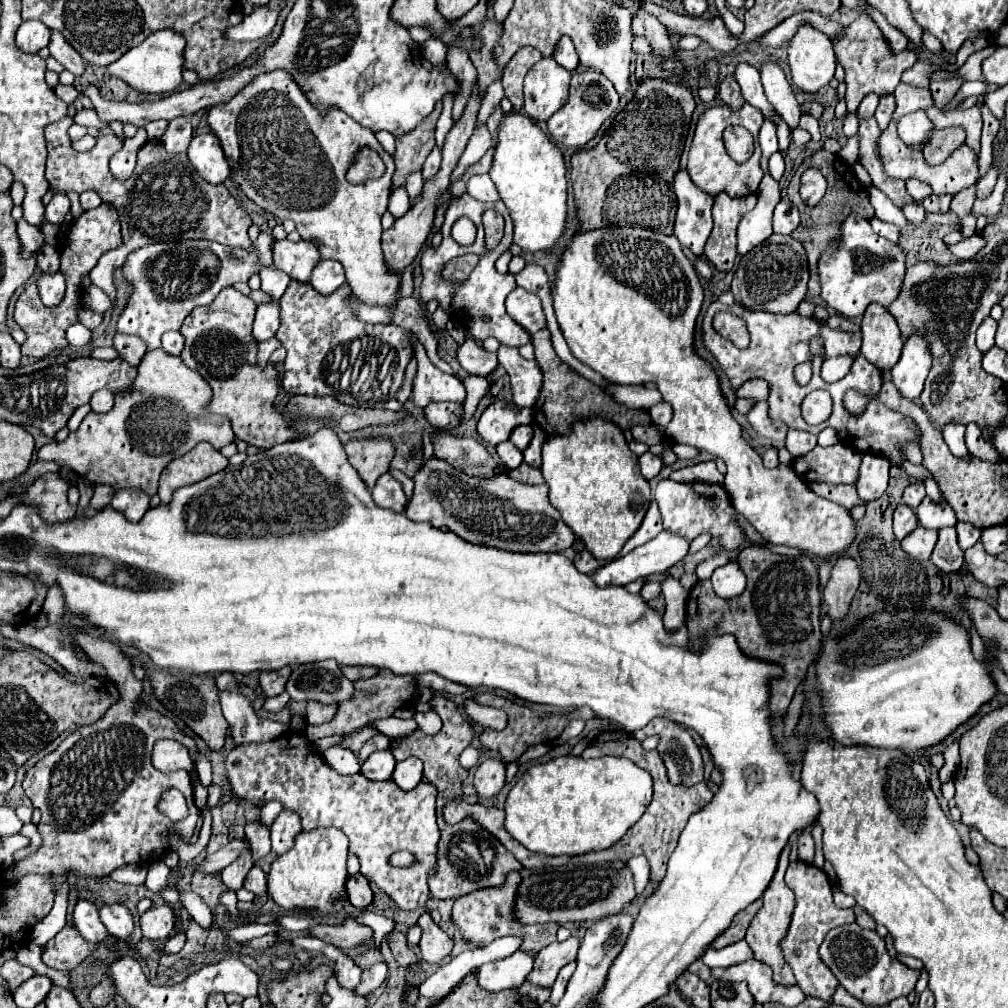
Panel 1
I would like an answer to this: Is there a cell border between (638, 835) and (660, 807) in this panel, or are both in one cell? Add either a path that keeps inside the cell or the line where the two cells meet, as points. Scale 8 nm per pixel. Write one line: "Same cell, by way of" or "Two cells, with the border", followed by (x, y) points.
Same cell, by way of (657, 837)

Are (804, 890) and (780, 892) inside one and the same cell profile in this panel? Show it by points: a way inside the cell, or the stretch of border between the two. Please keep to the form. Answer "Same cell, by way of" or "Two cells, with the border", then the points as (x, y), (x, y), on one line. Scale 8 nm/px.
Two cells, with the border (790, 862), (784, 881), (794, 892), (796, 906), (789, 931), (782, 941), (782, 949), (793, 971)

